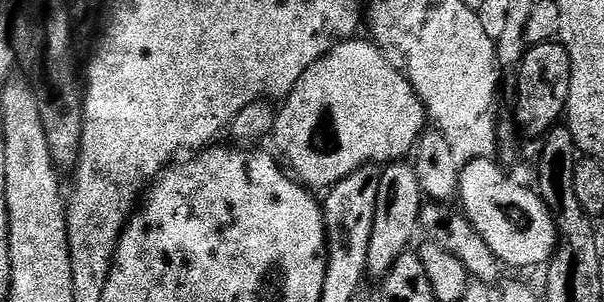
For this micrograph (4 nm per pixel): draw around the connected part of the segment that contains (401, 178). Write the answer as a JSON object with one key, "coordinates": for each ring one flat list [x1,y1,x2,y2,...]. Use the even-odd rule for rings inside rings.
{"coordinates":[[392,163,383,169,383,186,377,199,377,215,373,223,373,239,369,243,368,274,382,279,397,263,402,253,408,252,411,240,415,237,415,229,420,228,419,212,423,210,425,198,423,189,414,168,407,163]]}

